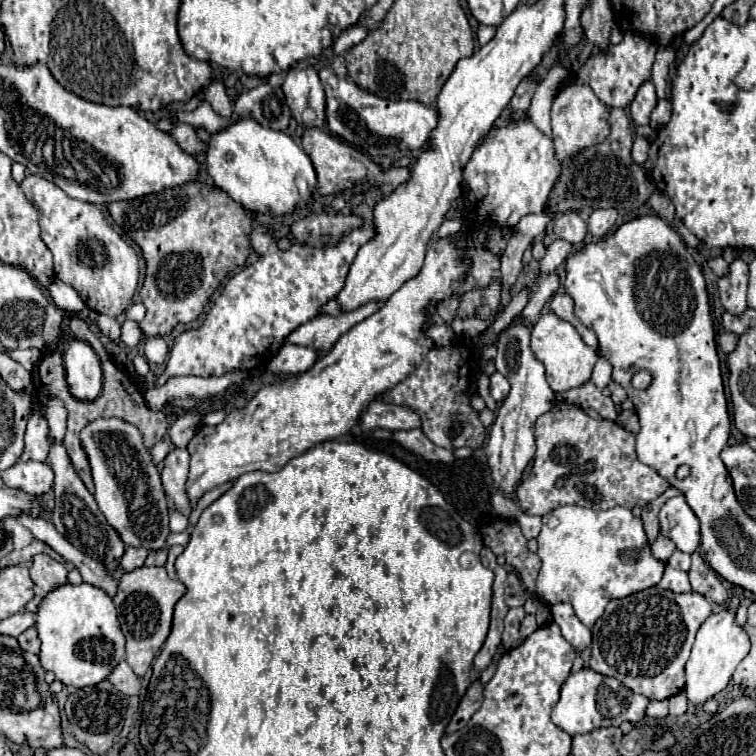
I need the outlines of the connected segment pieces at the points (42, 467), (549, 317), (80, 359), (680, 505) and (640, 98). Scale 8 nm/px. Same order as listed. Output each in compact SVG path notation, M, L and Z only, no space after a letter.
M17 461L13 467L1 473L7 487L17 487L29 495L43 495L53 485L53 471L49 463L41 461Z
M541 313L531 329L531 349L535 357L545 365L547 383L553 391L567 391L571 387L579 387L589 381L589 375L593 371L595 361L599 359L597 349L583 343L575 327L563 319L559 319L555 313Z
M71 339L63 345L65 351L66 380L70 392L79 401L93 401L101 393L103 371L99 357L89 343Z
M685 497L669 499L659 513L661 533L667 535L679 551L693 553L699 547L699 519L687 505Z
M651 81L643 83L641 89L637 91L633 103L629 105L631 109L631 119L635 125L649 125L649 115L657 105L657 95L655 95L655 87Z

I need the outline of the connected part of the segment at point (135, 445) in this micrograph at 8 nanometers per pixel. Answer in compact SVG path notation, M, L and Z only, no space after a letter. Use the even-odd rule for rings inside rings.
M119 417L95 419L83 427L79 439L91 465L95 501L109 525L117 529L121 539L131 547L145 547L149 551L165 547L169 535L167 497L161 487L159 469L143 443L141 431Z

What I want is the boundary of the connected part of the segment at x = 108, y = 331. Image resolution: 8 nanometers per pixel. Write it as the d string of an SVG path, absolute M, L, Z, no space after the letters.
M99 315L97 317L97 327L101 329L101 333L105 335L105 337L109 337L109 339L119 339L119 335L121 335L121 327L119 327L119 323L115 321L115 317L109 317L109 315Z

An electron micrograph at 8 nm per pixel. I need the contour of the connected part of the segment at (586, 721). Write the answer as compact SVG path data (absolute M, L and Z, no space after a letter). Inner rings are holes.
M583 667L579 673L571 673L567 677L567 681L563 683L561 699L551 711L551 721L559 729L563 729L571 737L575 737L581 733L589 733L597 727L611 727L611 725L619 727L623 721L637 723L645 717L647 703L649 703L647 697L633 693L621 681L617 681L613 677L605 677L597 671L593 671L591 667Z

